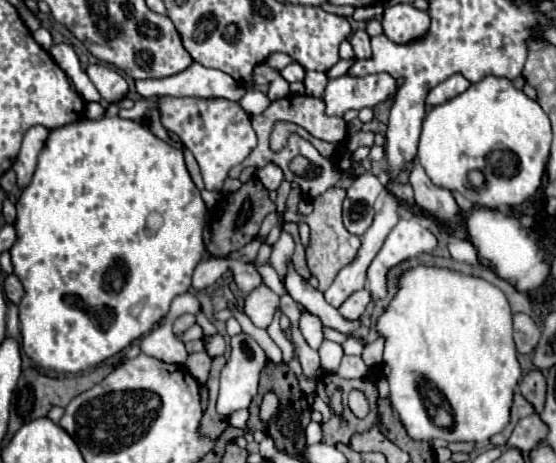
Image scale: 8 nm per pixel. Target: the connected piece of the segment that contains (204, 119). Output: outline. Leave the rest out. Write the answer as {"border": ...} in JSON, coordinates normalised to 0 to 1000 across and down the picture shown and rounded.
{"border":[[[290,210],[286,227],[290,227],[286,248],[293,274],[300,283],[311,283],[329,305],[329,313],[344,322],[344,330],[351,335],[362,361],[369,408],[397,417],[415,361],[433,352],[462,309],[448,248],[423,218],[408,218],[408,214]]]}

